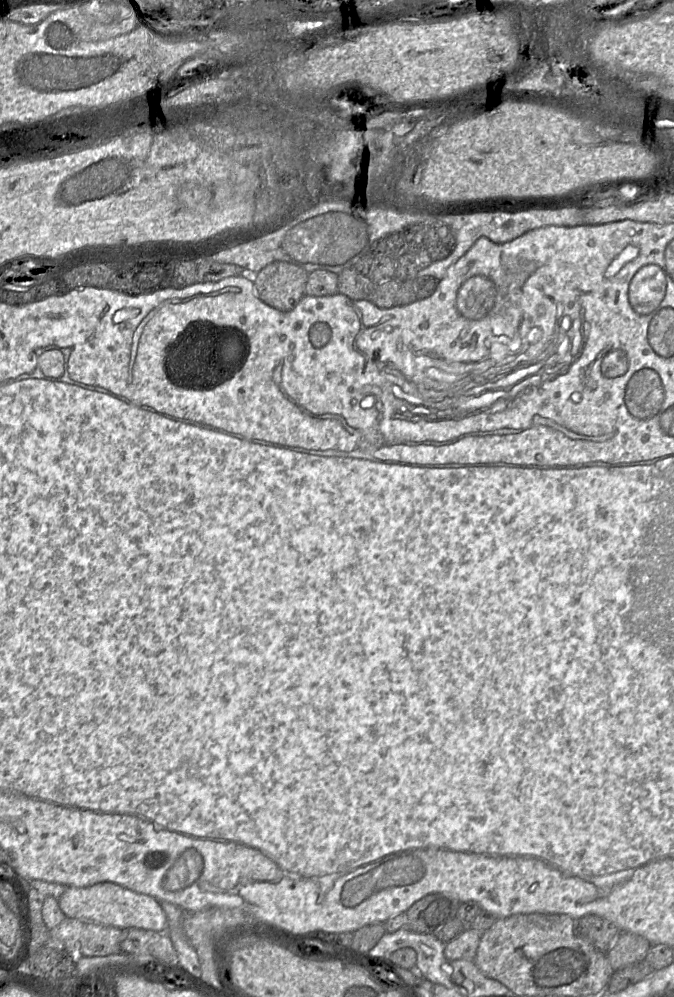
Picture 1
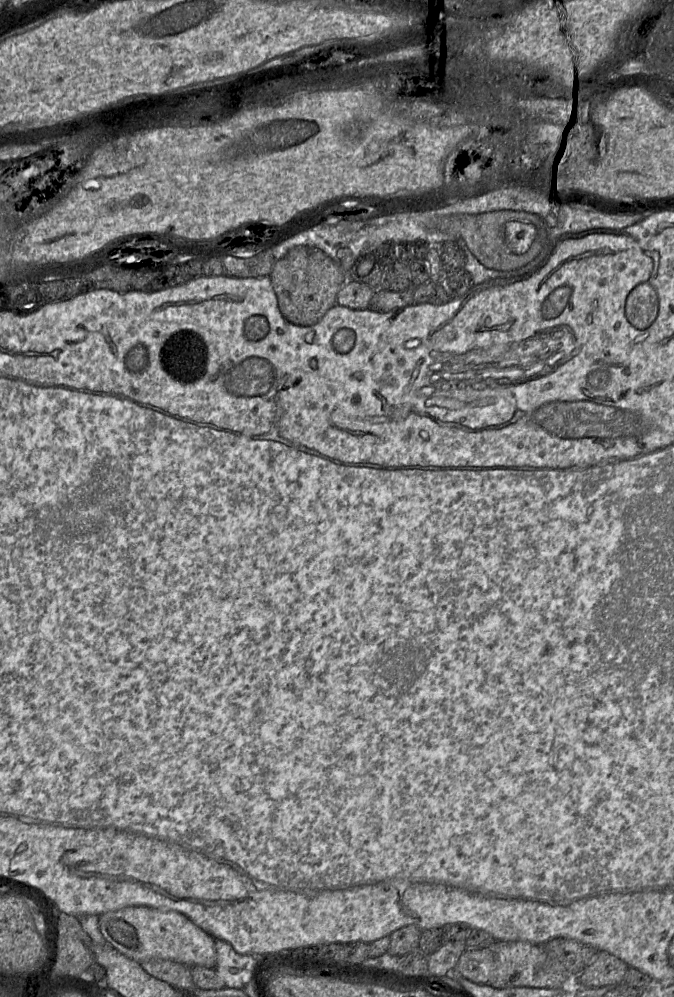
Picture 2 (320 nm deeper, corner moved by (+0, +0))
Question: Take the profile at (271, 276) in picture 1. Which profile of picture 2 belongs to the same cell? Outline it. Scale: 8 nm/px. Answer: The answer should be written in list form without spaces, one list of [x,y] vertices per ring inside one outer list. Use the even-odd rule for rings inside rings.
[[[296,246],[277,260],[269,275],[279,309],[290,323],[299,326],[317,324],[337,305],[337,295],[346,282],[341,267],[321,249],[314,246]]]

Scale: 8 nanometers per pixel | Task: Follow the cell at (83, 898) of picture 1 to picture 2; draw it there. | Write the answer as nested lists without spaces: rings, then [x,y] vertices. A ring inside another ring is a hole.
[[[129,906],[100,915],[99,927],[108,945],[138,963],[151,959],[165,959],[188,967],[216,966],[215,939],[179,912]]]

